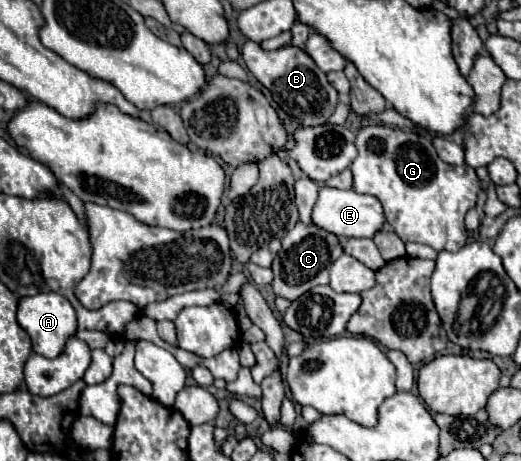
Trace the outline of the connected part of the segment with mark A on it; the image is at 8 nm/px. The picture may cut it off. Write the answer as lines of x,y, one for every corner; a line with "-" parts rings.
43,292
43,294
21,298
19,308
17,308
17,322
29,334
33,342
33,352
47,358
59,356
65,348
67,338
71,338
77,330
77,316
75,316
73,306
69,304
67,298
55,292

